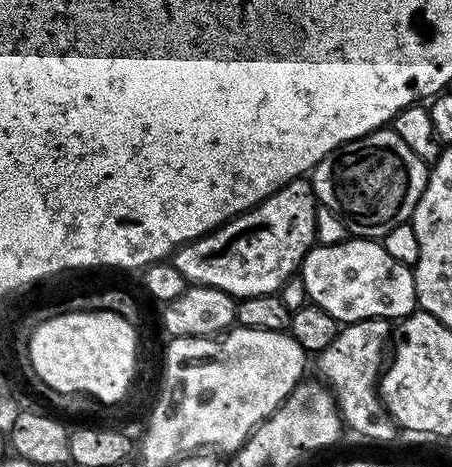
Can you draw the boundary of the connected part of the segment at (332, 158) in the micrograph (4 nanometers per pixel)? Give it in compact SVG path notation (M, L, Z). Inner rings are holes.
M391 127L376 130L356 141L347 141L335 151L324 156L321 164L311 170L312 191L323 208L334 211L344 220L349 231L355 230L356 217L376 225L379 221L400 225L411 222L412 212L422 199L422 191L428 182L429 166Z

